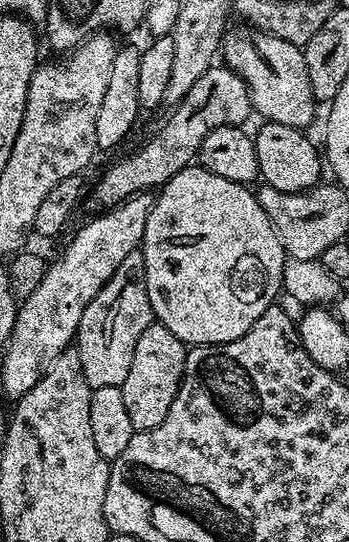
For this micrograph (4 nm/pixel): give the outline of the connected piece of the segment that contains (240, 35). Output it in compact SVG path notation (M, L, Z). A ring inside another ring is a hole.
M231 27L222 37L220 56L225 67L232 69L248 86L251 109L257 115L259 112L263 121L309 129L309 124L314 120L316 101L312 94L310 65L306 62L305 51L292 42L284 42L284 38L259 32L257 28L237 27Z

